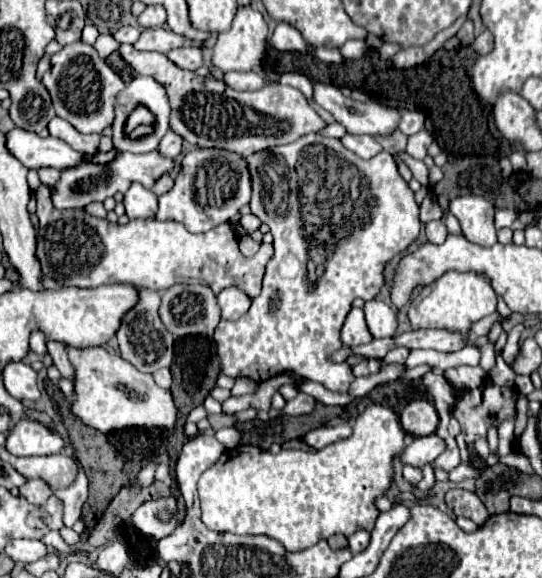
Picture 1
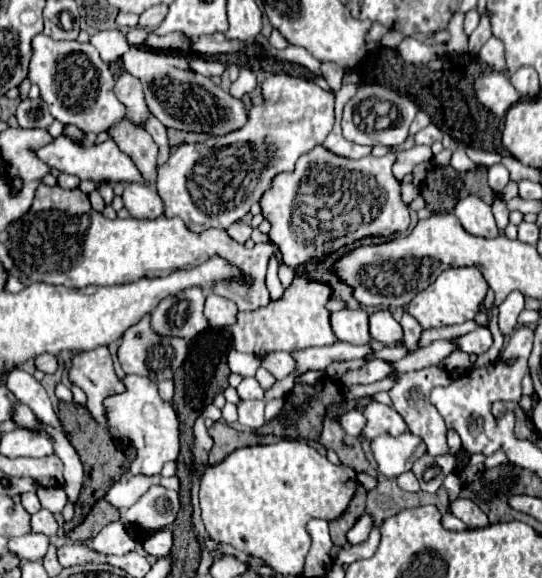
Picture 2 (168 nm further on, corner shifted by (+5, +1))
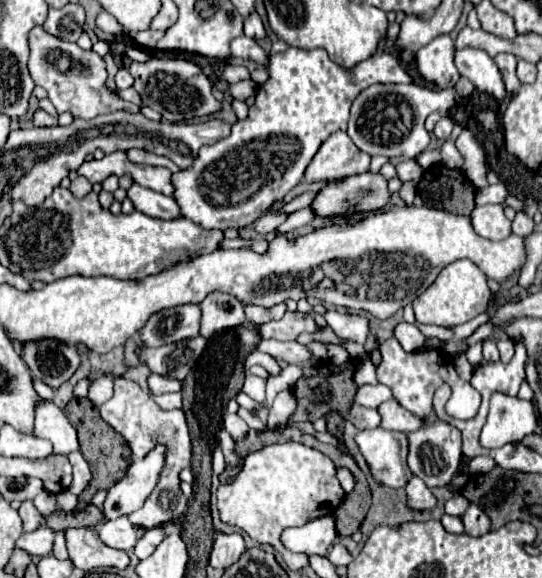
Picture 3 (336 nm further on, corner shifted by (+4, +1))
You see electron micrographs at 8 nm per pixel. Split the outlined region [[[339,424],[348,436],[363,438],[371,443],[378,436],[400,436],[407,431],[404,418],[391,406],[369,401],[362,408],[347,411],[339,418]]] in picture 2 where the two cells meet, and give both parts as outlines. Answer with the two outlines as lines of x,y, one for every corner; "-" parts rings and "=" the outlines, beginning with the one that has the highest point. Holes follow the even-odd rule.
369,401
367,405
363,405
361,412
366,418
366,425
360,431
359,436
369,443
378,436
390,435
396,437
408,430
404,418
396,412
394,407
=
361,408
347,411
339,418
339,424
344,433
348,436
358,437
360,431
366,425
366,418
361,412

